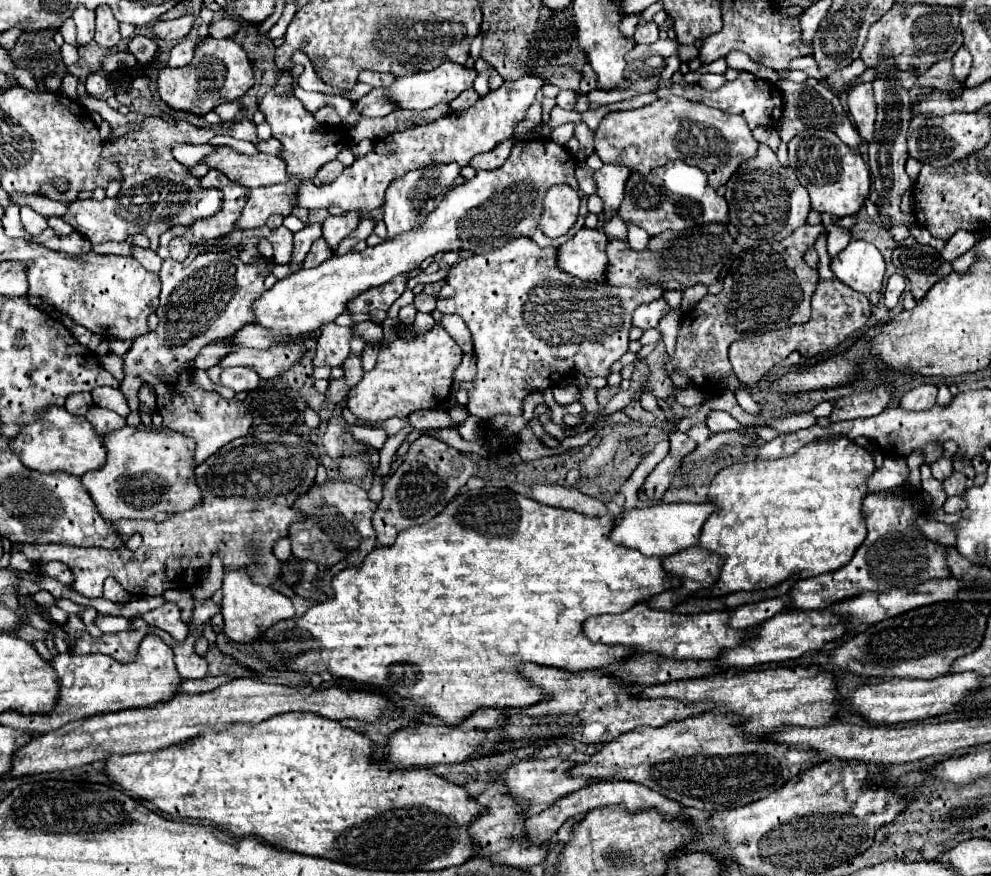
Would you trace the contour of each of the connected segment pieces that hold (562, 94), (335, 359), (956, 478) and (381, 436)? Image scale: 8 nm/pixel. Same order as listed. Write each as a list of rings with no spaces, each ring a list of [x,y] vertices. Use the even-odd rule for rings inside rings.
[[[561,90],[555,100],[556,104],[562,109],[572,111],[574,110],[577,96],[575,95],[575,93],[573,93],[573,91]]]
[[[327,323],[321,327],[321,335],[317,339],[317,351],[313,365],[321,367],[341,367],[349,357],[349,339],[353,331],[349,327],[339,327],[335,323]]]
[[[953,473],[943,481],[943,489],[947,495],[963,495],[965,493],[965,475],[963,473]]]
[[[349,425],[351,435],[357,441],[363,441],[367,445],[371,445],[373,449],[381,449],[383,443],[387,441],[387,431],[385,429],[369,429],[369,427],[357,427],[357,425]]]

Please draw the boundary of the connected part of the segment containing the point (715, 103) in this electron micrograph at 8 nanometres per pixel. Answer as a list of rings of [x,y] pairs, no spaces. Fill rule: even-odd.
[[[741,75],[737,77],[735,81],[727,81],[723,87],[719,87],[717,91],[707,91],[703,87],[699,87],[697,83],[691,85],[687,81],[657,81],[657,97],[667,97],[667,95],[677,95],[677,97],[683,97],[687,101],[695,101],[695,103],[703,103],[703,105],[709,105],[709,107],[717,107],[725,113],[735,113],[735,115],[741,115],[747,125],[751,129],[763,125],[763,127],[777,127],[777,123],[781,121],[781,111],[783,111],[783,97],[779,93],[779,89],[771,83],[765,83],[761,79],[757,79],[755,75]]]

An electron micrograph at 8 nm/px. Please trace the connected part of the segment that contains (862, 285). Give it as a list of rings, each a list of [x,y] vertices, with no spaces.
[[[851,239],[851,243],[831,259],[831,271],[851,289],[869,295],[883,287],[885,261],[875,245]]]

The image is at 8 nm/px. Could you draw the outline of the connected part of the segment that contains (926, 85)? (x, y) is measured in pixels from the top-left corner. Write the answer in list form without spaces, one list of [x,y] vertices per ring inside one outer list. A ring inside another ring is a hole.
[[[951,59],[939,61],[929,69],[925,75],[917,79],[917,85],[921,89],[945,89],[945,91],[957,91],[965,87],[965,81],[953,81],[953,63]]]

